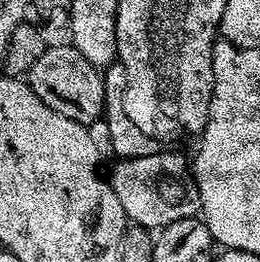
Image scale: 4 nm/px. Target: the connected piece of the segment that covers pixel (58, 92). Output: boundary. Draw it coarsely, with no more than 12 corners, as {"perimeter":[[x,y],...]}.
{"perimeter":[[72,43],[49,44],[26,82],[88,127],[104,113],[103,74]]}

